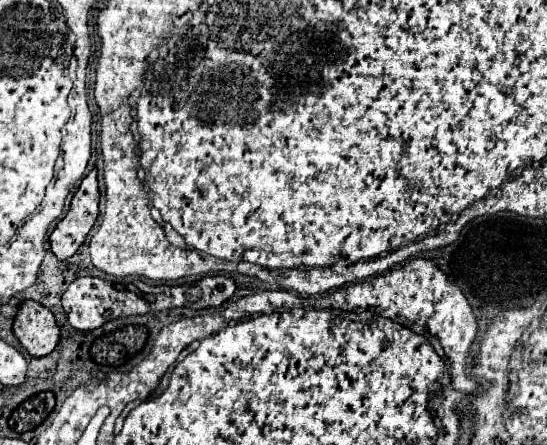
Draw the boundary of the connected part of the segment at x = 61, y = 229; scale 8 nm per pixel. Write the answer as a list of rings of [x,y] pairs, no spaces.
[[[90,171],[82,179],[82,185],[76,191],[76,195],[72,197],[70,211],[50,235],[52,253],[60,261],[72,257],[84,243],[90,229],[94,227],[96,217],[98,217],[98,181],[96,171]]]

